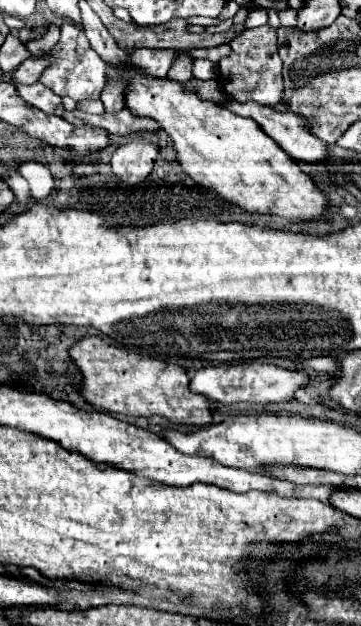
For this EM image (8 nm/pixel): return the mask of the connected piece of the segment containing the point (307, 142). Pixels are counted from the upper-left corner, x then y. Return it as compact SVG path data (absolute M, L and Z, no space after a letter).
M225 99L225 101L221 101L221 105L223 105L223 107L229 107L229 111L233 111L233 113L239 113L239 115L243 115L243 117L251 117L253 121L257 121L257 125L259 125L285 153L289 153L293 159L297 159L297 161L301 161L301 163L321 163L321 161L329 155L327 145L321 143L321 139L317 139L317 137L305 127L305 119L301 119L299 115L279 113L279 111L275 111L275 109L271 109L271 107L265 107L265 105L259 105L259 103L253 103L253 101L241 105L241 103L233 101L233 99L229 99L229 101Z

